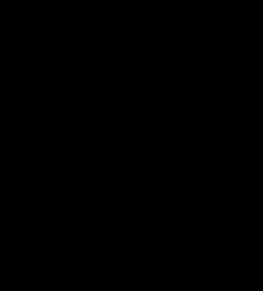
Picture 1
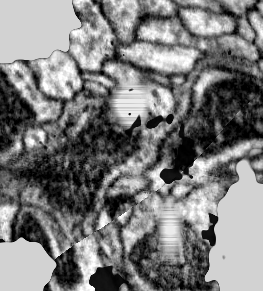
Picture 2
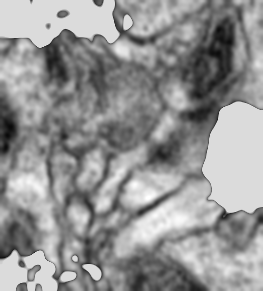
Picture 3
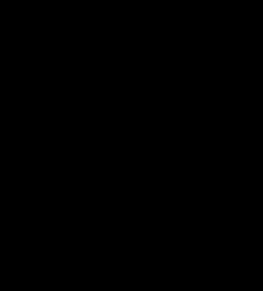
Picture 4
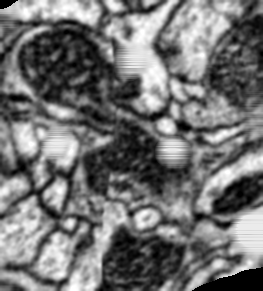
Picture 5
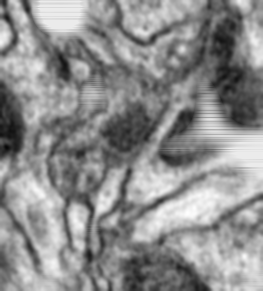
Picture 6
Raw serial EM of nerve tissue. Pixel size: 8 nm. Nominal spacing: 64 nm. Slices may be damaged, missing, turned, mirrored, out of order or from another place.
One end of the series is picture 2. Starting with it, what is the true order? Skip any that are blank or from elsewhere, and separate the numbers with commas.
2, 5, 6, 3

